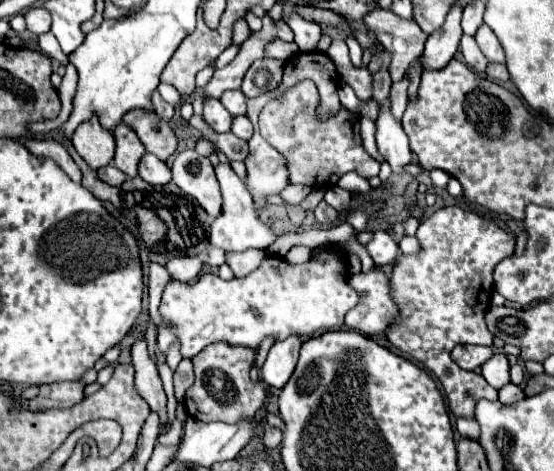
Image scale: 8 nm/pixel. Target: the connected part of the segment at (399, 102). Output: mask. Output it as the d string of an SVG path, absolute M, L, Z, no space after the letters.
M407 79L393 83L389 101L391 101L391 113L395 115L395 119L401 119L405 113L405 107L407 107Z

